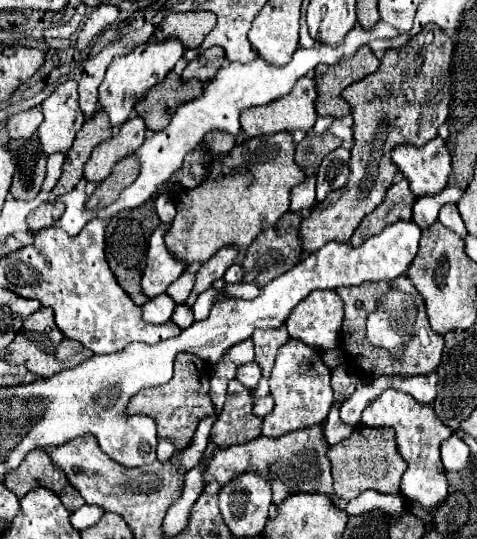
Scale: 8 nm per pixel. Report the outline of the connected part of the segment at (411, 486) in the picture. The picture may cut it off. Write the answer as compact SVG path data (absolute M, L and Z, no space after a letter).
M384 391L380 397L372 399L372 405L368 405L368 409L364 409L362 423L368 427L392 427L396 431L398 449L408 463L400 485L406 499L416 501L422 507L436 507L446 499L448 483L440 461L440 443L452 435L452 429L436 417L432 405L418 403L414 397L402 391Z

